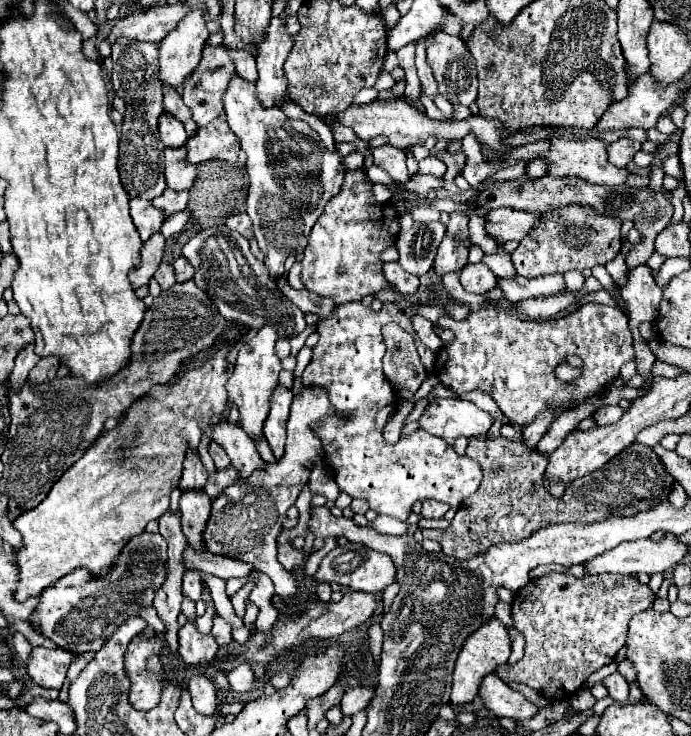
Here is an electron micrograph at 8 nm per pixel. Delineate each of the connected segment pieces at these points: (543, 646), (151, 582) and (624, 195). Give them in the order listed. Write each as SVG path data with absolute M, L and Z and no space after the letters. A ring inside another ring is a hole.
M548 574L536 580L530 580L524 588L520 588L512 602L512 620L514 628L520 630L520 634L526 640L526 652L524 658L512 666L502 664L496 674L506 682L522 682L528 684L538 694L544 694L550 700L564 700L576 694L588 676L602 668L604 664L610 664L616 656L616 652L626 642L626 628L634 614L652 608L654 594L646 584L640 584L634 576L586 576L586 578L574 578L572 574Z
M140 534L138 542L128 542L124 546L124 550L120 552L120 556L116 558L116 568L110 574L102 574L98 578L90 576L84 568L78 568L66 576L62 576L60 580L56 580L54 584L46 586L38 598L38 606L34 610L34 614L30 614L30 628L40 632L42 636L50 638L52 642L56 642L62 650L74 652L74 654L82 654L88 650L98 652L104 642L114 634L114 630L130 616L136 616L138 610L142 606L150 606L154 592L162 586L162 582L166 580L166 540L160 534Z
M542 176L538 180L500 182L500 184L494 184L490 188L484 188L484 192L480 192L480 198L478 198L478 206L486 208L486 210L510 206L510 208L518 208L518 210L526 210L526 212L540 212L540 214L548 212L548 210L572 206L572 204L590 206L598 214L618 218L622 222L624 220L634 222L634 228L640 232L642 240L634 244L626 256L626 266L628 266L626 274L630 274L636 266L646 264L646 260L654 254L656 234L662 232L670 224L672 212L674 212L674 206L670 204L670 200L664 196L662 190L652 192L648 186L646 188L630 188L628 184L598 186L598 184L590 184L586 180L580 180L580 178L556 178L556 176Z

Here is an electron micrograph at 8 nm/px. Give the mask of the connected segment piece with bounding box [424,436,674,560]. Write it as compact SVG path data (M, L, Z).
M502 436L494 440L470 440L466 456L482 464L484 480L480 490L464 500L446 530L424 530L426 538L440 542L444 554L458 560L470 560L494 544L520 542L550 524L592 524L608 516L634 516L648 510L650 500L666 500L674 484L674 478L658 462L652 448L638 442L622 450L596 472L570 482L562 498L552 496L544 486L548 459L526 448L522 442L512 442Z

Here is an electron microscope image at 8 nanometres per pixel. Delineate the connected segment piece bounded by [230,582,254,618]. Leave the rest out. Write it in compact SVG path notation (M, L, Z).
M253 582L246 583L238 592L230 596L230 600L233 604L234 610L238 617L243 618L246 612L246 600L249 597L250 592L254 588Z

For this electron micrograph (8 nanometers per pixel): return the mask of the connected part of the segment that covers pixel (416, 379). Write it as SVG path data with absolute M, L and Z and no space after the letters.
M386 324L382 336L386 344L386 354L382 358L386 380L394 386L400 398L412 398L426 378L414 338L398 324Z

